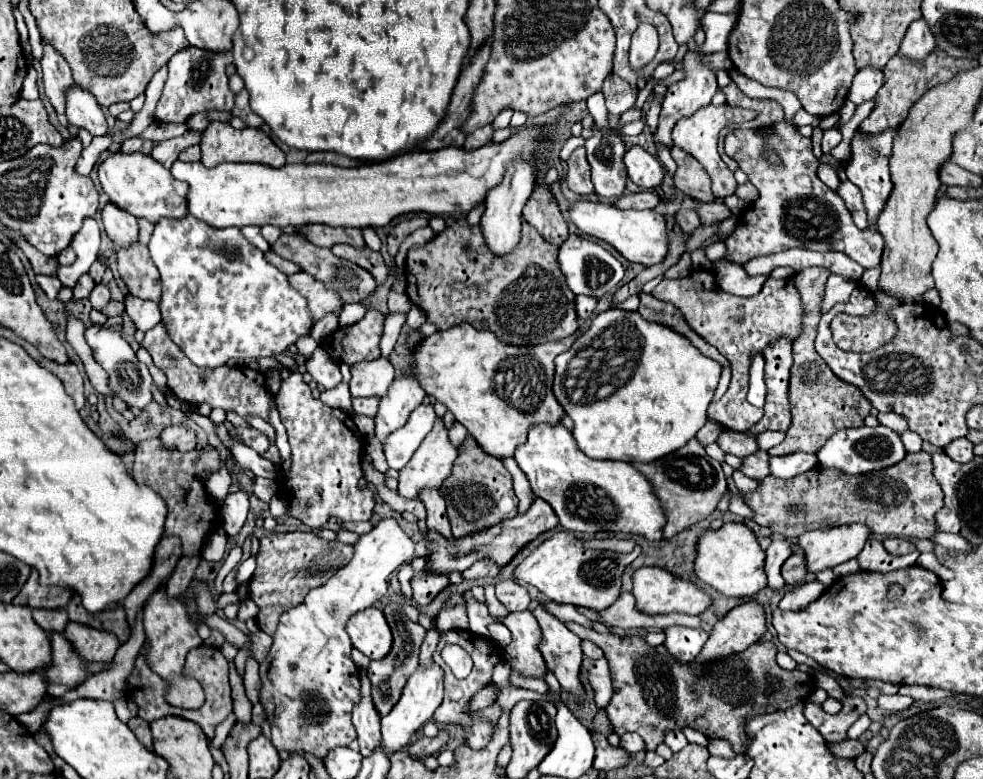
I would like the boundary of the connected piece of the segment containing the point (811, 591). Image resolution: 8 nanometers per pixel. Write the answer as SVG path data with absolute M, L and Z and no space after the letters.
M811 580L811 582L799 584L793 590L785 592L785 596L783 596L778 606L781 610L801 610L807 604L811 604L813 600L817 600L823 592L825 592L825 586L819 580Z

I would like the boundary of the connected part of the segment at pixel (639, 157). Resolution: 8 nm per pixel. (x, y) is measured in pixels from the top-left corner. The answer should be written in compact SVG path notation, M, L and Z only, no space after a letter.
M633 146L625 154L625 166L629 172L629 178L641 186L641 188L659 188L663 182L663 166L659 160L655 160L651 154L647 154L643 148Z

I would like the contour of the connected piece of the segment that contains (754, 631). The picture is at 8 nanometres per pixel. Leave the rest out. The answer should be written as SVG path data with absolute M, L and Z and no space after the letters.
M755 600L751 602L745 602L745 604L739 604L735 606L723 620L719 620L709 636L709 642L703 646L701 654L695 658L699 662L707 662L707 660L717 660L717 658L723 658L727 654L735 654L735 652L743 652L747 650L753 642L757 642L763 634L767 632L767 624L765 624L765 612L763 612L763 606L757 604Z

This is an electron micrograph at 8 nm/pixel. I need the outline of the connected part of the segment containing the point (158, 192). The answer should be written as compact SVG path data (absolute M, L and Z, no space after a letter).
M111 154L99 164L99 180L111 202L135 218L145 218L157 224L161 218L183 218L187 216L187 184L171 176L157 160L145 154Z

